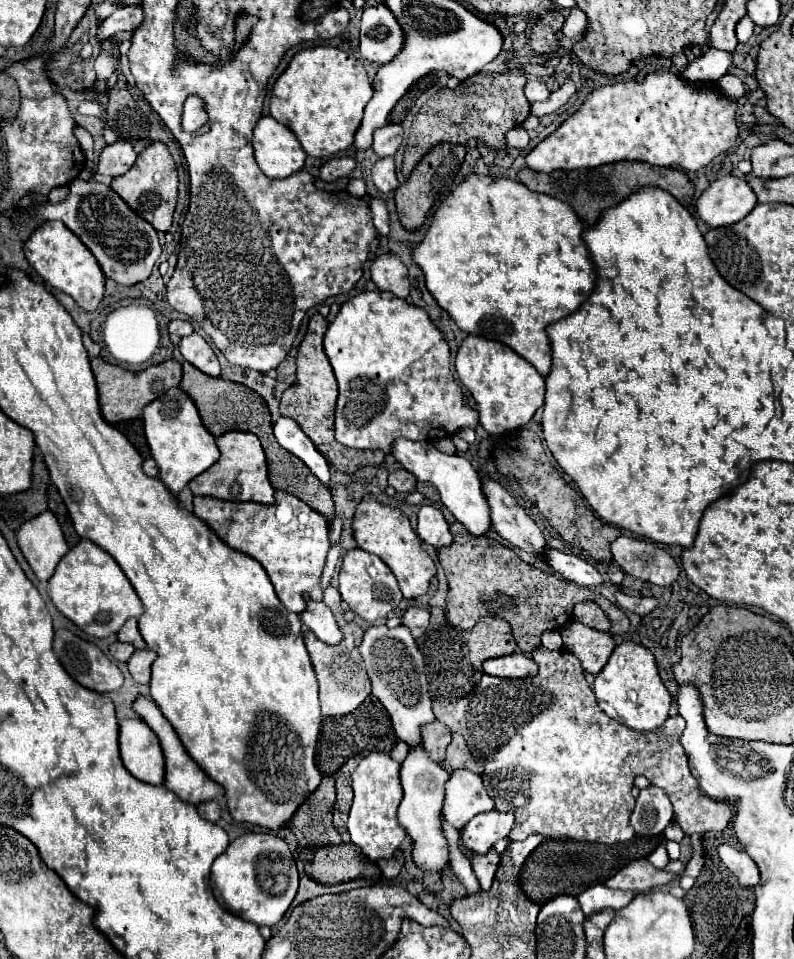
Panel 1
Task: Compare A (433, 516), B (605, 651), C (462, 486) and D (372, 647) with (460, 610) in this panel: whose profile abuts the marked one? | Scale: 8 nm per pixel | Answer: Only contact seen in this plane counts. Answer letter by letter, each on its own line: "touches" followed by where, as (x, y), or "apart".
A: touches (452, 539)
B: touches (565, 623)
C: touches (468, 530)
D: apart

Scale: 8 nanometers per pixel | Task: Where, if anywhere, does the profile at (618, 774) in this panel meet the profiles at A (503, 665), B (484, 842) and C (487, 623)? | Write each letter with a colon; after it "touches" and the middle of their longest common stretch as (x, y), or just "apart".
A: touches (517, 678)
B: touches (514, 818)
C: touches (462, 696)

